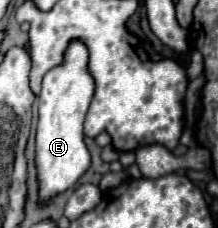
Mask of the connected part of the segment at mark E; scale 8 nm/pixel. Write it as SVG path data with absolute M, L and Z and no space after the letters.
M72 42L64 54L64 62L46 72L38 96L38 126L36 126L36 172L38 172L38 202L50 204L58 194L72 188L90 168L90 152L84 144L82 122L94 96L94 80L88 72L88 50L82 42Z

